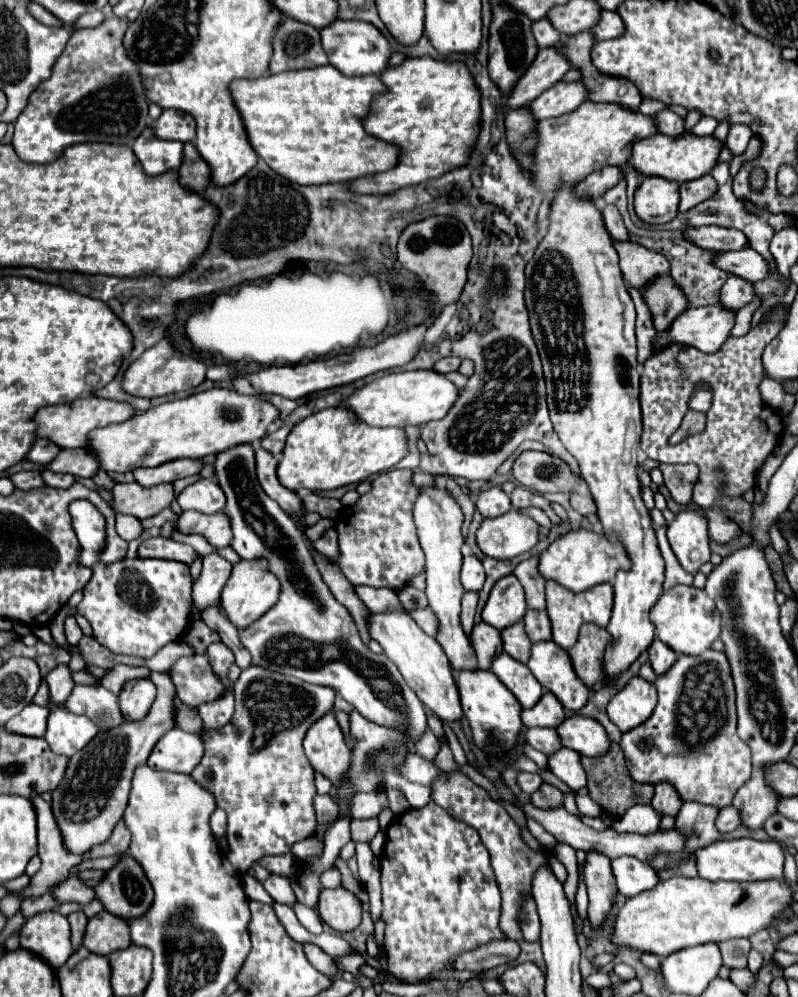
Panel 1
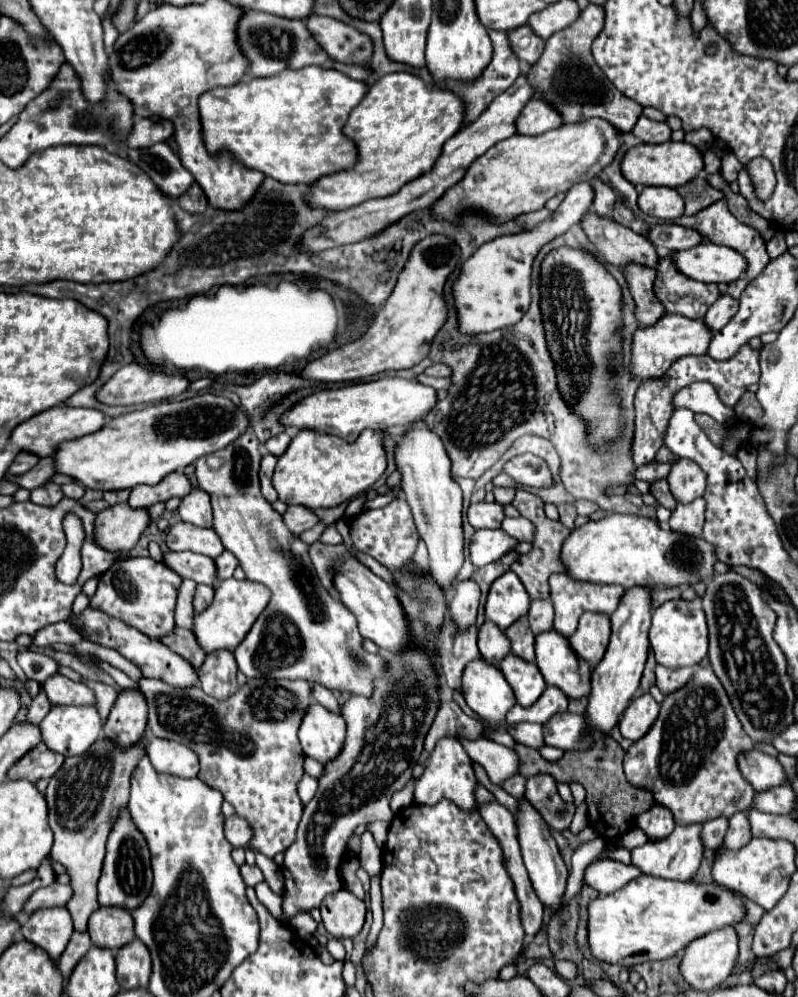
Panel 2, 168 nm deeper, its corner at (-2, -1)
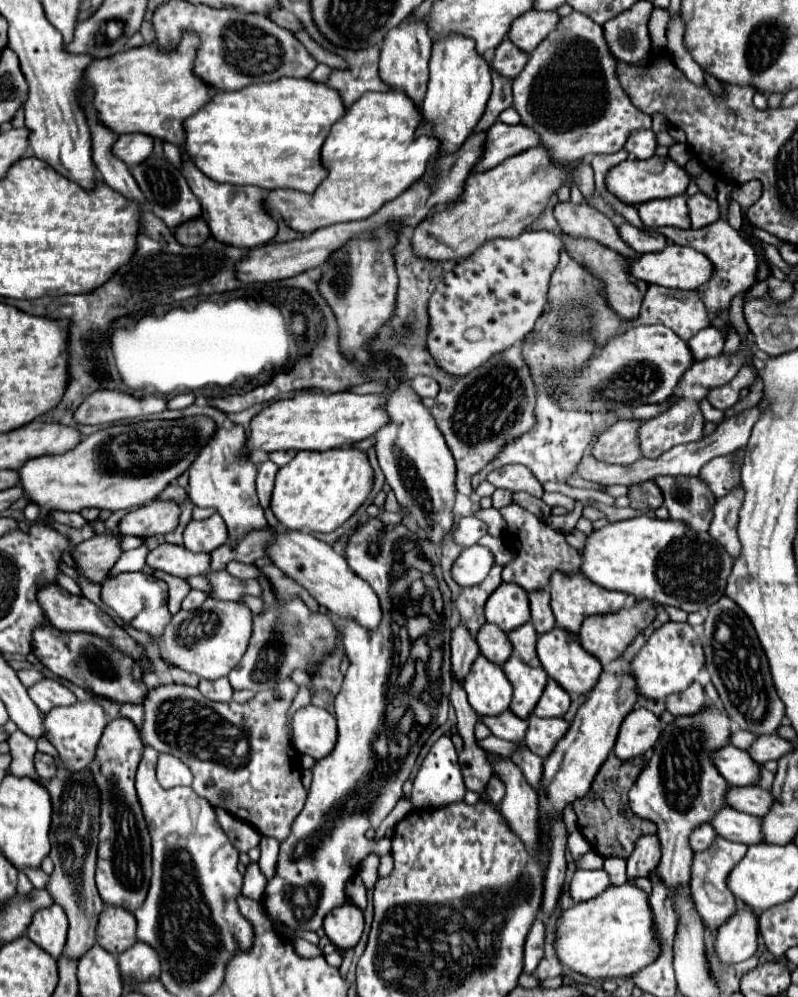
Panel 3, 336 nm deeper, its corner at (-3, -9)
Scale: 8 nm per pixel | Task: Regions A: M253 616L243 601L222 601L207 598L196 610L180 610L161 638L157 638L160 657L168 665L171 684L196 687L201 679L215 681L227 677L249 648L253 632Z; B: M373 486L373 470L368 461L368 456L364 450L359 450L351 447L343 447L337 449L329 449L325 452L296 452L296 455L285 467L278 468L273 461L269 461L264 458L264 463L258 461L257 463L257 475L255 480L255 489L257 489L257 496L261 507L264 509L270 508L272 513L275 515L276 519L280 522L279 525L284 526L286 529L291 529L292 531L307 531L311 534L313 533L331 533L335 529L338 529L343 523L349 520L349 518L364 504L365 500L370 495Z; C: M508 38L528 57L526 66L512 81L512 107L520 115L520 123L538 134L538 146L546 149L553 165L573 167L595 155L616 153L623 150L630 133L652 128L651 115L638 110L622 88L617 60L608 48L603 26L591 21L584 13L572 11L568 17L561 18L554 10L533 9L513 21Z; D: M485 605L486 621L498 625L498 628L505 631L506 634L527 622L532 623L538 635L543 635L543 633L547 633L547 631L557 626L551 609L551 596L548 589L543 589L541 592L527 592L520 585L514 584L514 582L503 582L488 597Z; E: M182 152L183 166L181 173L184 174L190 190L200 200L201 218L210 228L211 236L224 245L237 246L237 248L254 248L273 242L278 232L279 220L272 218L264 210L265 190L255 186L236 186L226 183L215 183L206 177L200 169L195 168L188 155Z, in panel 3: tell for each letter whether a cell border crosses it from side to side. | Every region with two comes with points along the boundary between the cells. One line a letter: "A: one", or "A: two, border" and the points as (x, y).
A: two, border (168, 667), (170, 665), (176, 666), (181, 670), (195, 674), (200, 679)
B: two, border (279, 468), (275, 474), (269, 506)
C: two, border (560, 17), (553, 29), (527, 54)
D: two, border (528, 592), (527, 597), (531, 621)
E: one

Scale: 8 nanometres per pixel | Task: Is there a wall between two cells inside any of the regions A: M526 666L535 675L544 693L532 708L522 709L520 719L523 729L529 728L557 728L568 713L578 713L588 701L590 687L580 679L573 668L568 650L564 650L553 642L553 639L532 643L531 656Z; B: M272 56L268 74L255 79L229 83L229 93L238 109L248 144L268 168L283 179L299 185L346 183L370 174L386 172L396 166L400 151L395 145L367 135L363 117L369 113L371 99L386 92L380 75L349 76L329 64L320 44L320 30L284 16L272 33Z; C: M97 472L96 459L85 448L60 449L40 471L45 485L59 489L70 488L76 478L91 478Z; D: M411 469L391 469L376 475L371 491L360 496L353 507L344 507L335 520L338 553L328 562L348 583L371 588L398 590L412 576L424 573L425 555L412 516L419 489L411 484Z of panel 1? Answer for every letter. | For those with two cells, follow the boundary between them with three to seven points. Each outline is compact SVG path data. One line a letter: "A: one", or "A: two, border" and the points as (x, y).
A: two, border (544, 691), (550, 691), (567, 713)
B: two, border (328, 64), (298, 69), (268, 74)
C: two, border (44, 471), (70, 473), (76, 477)
D: one

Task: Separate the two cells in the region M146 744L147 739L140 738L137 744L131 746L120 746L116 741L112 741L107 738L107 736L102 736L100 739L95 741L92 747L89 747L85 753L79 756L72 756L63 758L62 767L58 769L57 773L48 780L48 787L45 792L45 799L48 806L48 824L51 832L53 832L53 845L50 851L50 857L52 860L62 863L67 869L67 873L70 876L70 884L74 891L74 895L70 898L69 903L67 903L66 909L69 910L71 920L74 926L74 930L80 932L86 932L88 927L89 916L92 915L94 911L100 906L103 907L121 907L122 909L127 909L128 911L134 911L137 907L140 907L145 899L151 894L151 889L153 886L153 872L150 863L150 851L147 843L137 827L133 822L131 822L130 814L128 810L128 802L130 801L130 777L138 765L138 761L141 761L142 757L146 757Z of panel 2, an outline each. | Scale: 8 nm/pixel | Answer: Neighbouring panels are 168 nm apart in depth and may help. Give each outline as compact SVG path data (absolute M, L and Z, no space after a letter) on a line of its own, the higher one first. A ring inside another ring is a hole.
M103 735L85 753L63 758L62 767L48 780L45 799L48 806L48 824L54 838L50 857L52 857L52 860L62 863L70 876L74 895L67 903L66 909L69 910L74 930L86 932L89 916L100 907L98 881L103 869L106 843L115 822L121 816L122 810L128 808L130 777L137 767L138 761L141 761L142 757L146 757L146 744L147 739L140 738L137 744L120 746L116 741L112 741Z
M125 808L115 822L106 843L103 869L98 881L99 905L134 911L151 894L153 880L149 848L140 830L131 822L128 808Z

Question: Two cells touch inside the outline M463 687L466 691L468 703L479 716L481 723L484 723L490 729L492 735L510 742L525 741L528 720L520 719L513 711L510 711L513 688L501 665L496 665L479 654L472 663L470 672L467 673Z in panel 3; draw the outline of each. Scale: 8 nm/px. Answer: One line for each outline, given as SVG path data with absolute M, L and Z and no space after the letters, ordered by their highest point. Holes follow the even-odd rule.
M479 654L464 680L468 703L479 718L501 716L510 708L513 688L501 665Z
M510 708L503 712L501 716L482 717L481 723L484 723L490 733L506 741L524 742L526 730L528 730L528 720L517 717Z

